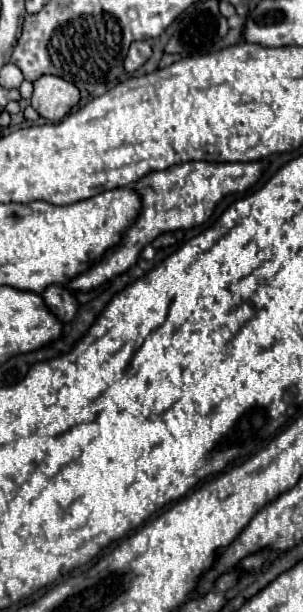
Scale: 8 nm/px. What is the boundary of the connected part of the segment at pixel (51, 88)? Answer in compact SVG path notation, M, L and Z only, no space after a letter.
M42 76L34 82L32 108L50 122L60 122L80 102L80 90L58 76Z

